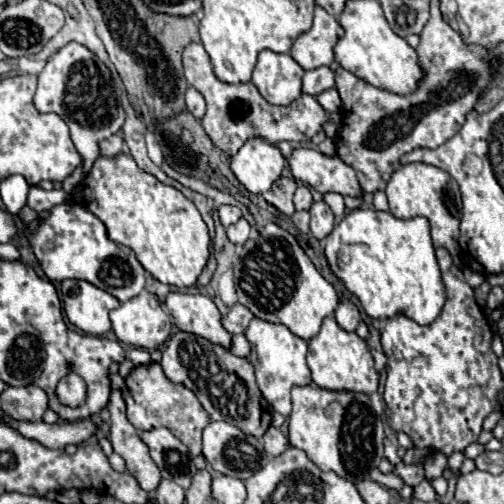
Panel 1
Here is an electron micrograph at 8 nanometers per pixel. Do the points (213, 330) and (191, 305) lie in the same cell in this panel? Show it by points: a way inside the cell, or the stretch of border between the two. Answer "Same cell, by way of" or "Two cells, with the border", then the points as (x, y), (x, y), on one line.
Same cell, by way of (215, 326)

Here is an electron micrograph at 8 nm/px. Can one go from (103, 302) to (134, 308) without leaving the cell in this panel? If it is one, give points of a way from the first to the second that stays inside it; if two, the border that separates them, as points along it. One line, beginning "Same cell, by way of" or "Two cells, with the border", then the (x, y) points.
Two cells, with the border (111, 334), (112, 325), (109, 313), (112, 310), (118, 308), (118, 306), (120, 306), (121, 303)

